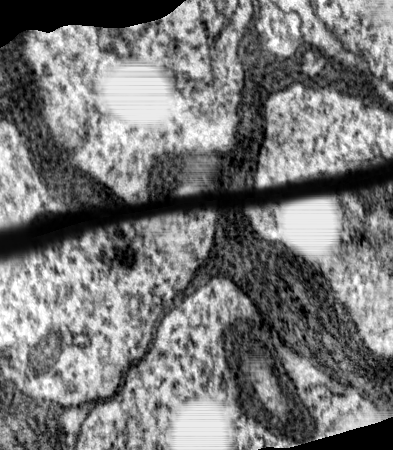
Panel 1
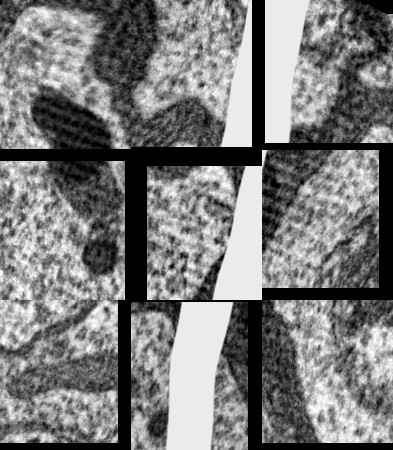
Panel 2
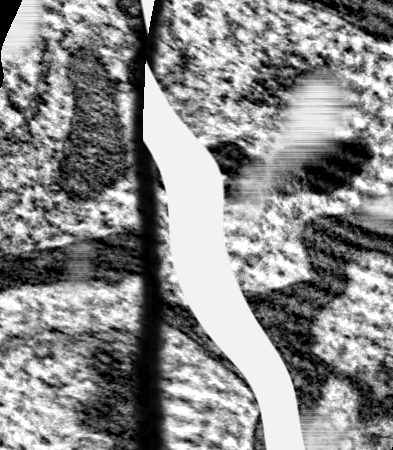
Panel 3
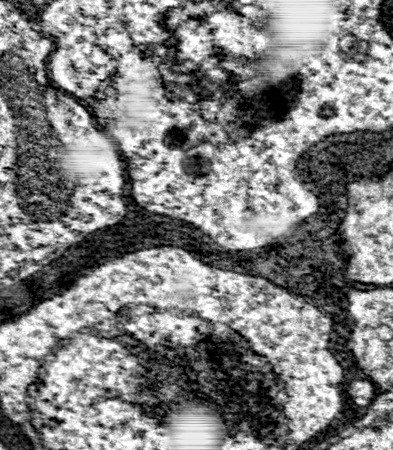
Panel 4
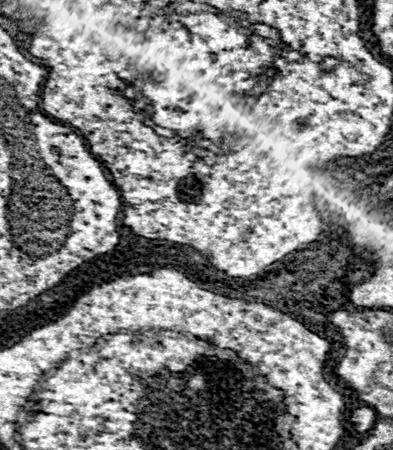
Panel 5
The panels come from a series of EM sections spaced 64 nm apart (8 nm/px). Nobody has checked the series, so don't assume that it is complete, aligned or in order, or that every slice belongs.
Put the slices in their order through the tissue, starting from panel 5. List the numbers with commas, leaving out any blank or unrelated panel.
5, 4, 3, 2, 1

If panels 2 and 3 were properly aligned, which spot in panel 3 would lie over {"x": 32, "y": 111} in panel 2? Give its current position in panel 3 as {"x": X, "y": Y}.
{"x": 362, "y": 135}

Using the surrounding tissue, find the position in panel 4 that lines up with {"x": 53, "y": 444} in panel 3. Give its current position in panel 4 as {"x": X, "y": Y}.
{"x": 128, "y": 442}

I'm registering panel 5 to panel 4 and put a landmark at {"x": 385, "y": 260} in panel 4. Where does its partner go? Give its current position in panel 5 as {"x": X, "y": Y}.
{"x": 381, "y": 286}

